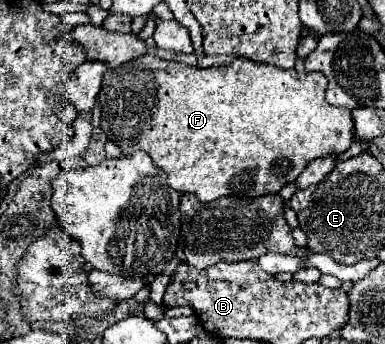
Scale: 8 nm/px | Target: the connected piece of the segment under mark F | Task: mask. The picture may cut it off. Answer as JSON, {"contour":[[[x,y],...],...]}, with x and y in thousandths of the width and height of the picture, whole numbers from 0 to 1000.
{"contour":[[[379,157],[364,169],[348,169],[343,180],[327,180],[322,192],[306,198],[281,198],[265,233],[265,256],[255,273],[255,297],[265,314],[265,378],[291,407],[301,424],[312,424],[322,453],[338,453],[353,436],[374,436],[390,448],[395,471],[431,500],[436,535],[462,552],[462,558],[499,558],[519,576],[519,587],[551,587],[571,570],[618,570],[618,576],[655,576],[655,570],[686,570],[686,564],[717,564],[727,558],[748,529],[769,523],[795,477],[816,459],[836,459],[852,448],[888,448],[909,430],[914,419],[914,390],[919,390],[919,360],[909,343],[904,320],[883,320],[862,302],[847,297],[847,259],[852,235],[842,215],[831,209],[784,209],[774,215],[769,203],[727,203],[717,192],[696,186],[670,186],[644,169],[613,169],[592,192],[556,192],[556,198],[514,198],[514,192],[488,192],[468,180],[436,180],[410,163]]]}

